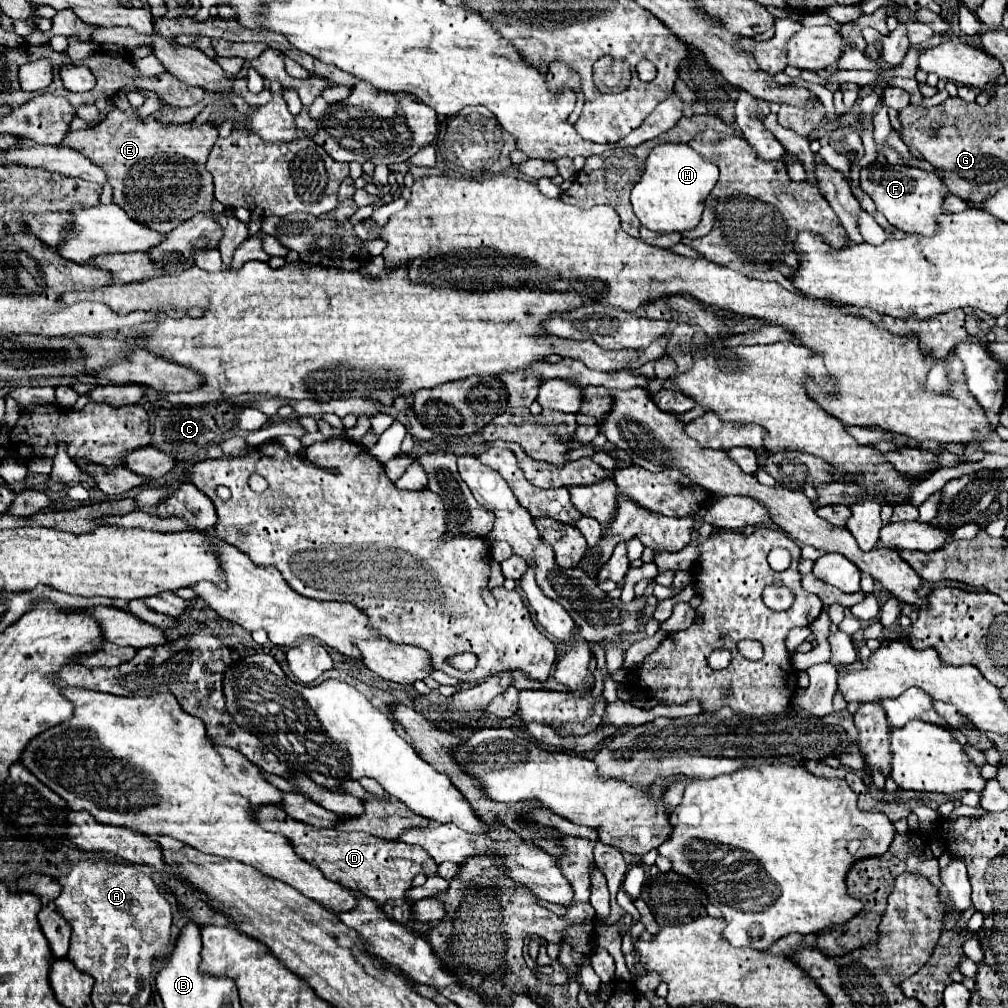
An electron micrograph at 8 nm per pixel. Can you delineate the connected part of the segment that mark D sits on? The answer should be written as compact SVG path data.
M261 807L257 813L257 823L267 831L277 831L285 835L291 845L295 847L295 853L305 859L307 863L321 869L321 873L347 889L361 891L367 899L373 899L387 915L389 919L395 919L409 929L415 929L417 933L425 933L429 929L429 923L415 921L411 915L413 901L407 899L407 891L413 887L413 879L417 875L431 877L437 873L437 863L415 845L405 843L383 843L381 839L375 839L371 835L363 833L347 833L347 831L335 831L335 829L317 829L311 825L305 825L301 821L291 819L281 807Z

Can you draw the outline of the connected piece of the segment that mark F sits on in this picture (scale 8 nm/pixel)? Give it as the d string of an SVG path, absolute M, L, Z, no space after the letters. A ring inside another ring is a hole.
M877 157L871 165L861 169L861 187L875 201L877 211L883 213L885 219L899 231L909 235L933 235L937 227L933 219L943 213L943 183L937 175L917 167L889 165L881 161L881 157Z

